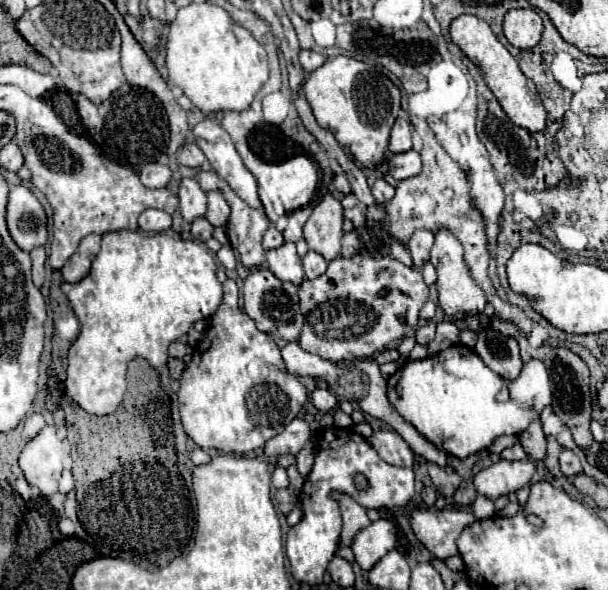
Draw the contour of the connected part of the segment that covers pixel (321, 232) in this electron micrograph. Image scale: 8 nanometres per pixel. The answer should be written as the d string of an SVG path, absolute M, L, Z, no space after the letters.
M325 194L313 208L313 214L303 226L305 240L311 250L319 252L327 262L339 256L343 236L343 206L333 194Z

